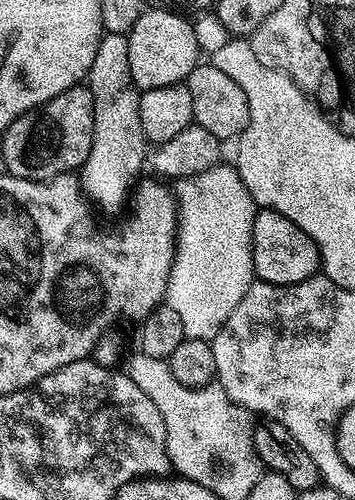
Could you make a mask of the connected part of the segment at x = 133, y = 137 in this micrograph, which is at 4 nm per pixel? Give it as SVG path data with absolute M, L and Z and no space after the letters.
M104 33L97 44L97 56L93 56L93 64L85 82L93 92L93 148L89 148L89 156L81 168L81 187L84 195L96 207L99 205L103 210L119 210L126 202L128 205L129 195L140 177L139 169L144 169L145 155L149 150L148 143L141 132L141 116L139 115L141 92L133 84L133 72L129 72L127 35Z

